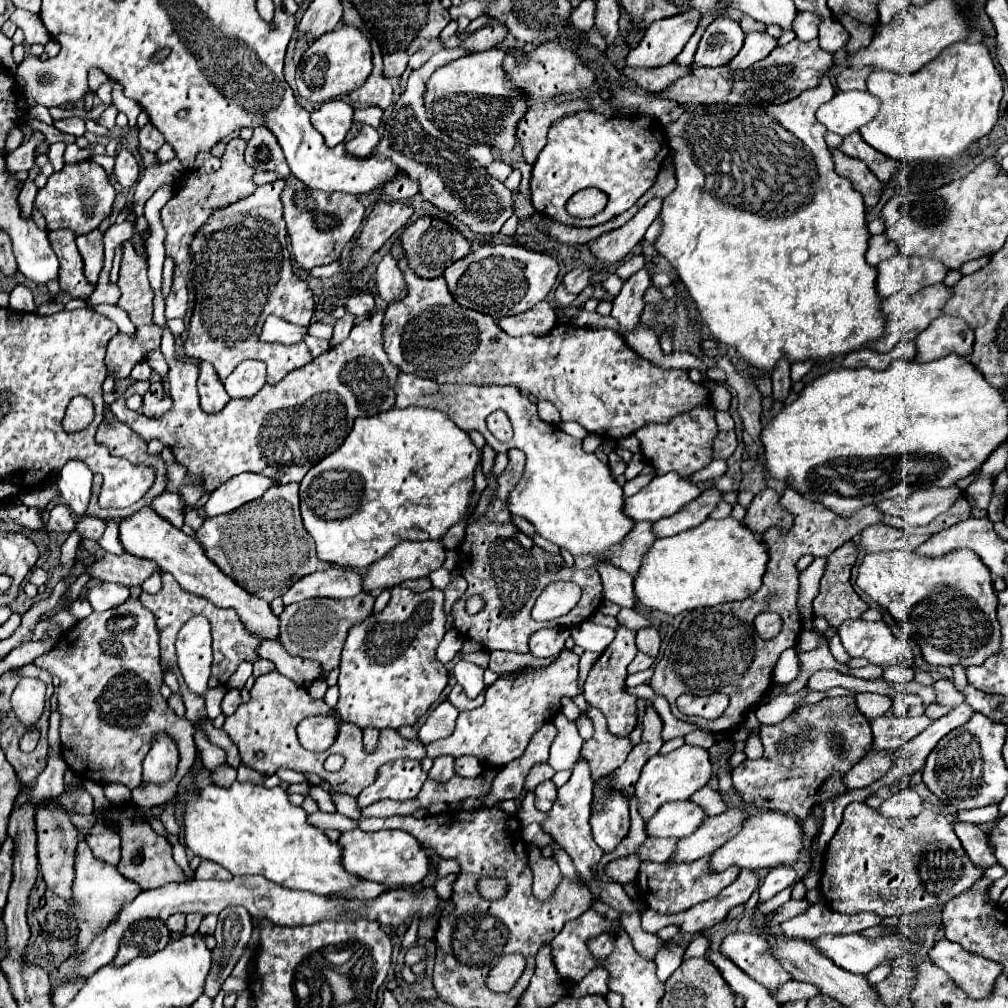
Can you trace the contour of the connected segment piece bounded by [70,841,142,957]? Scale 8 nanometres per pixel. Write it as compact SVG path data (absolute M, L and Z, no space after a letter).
M86 841L78 843L74 871L76 871L76 877L72 883L70 911L78 913L78 937L76 937L74 951L70 957L80 957L86 951L86 947L94 941L94 937L98 937L142 889L138 883L122 877L116 867L112 867L100 859L94 859Z

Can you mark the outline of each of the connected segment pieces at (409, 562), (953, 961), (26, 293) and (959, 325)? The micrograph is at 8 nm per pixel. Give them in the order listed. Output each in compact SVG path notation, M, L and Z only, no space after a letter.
M404 541L398 547L394 547L384 559L372 563L372 567L368 567L368 573L364 575L364 591L370 589L392 589L394 585L406 581L406 579L420 579L420 577L428 577L432 571L440 569L444 565L446 559L446 549L442 545L442 541Z
M948 939L938 941L930 949L930 959L934 965L944 969L950 979L966 991L972 999L986 999L992 995L996 979L1000 977L1000 963L984 959L982 955L974 955L964 951L958 943Z
M16 285L10 293L9 309L20 311L20 313L32 313L36 309L32 291L26 285Z
M940 315L916 337L916 363L930 363L950 353L968 357L972 353L972 345L974 335L964 319Z

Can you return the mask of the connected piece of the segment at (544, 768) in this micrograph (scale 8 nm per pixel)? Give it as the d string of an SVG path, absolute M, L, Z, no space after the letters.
M536 763L530 773L528 773L528 779L526 779L526 789L536 789L536 785L540 785L542 781L548 781L552 779L556 771L548 765L548 763Z

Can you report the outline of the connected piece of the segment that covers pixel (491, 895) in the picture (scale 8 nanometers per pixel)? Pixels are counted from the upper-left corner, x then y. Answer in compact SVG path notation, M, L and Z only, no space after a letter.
M482 877L478 881L478 891L485 899L499 899L506 894L507 884L495 877Z

